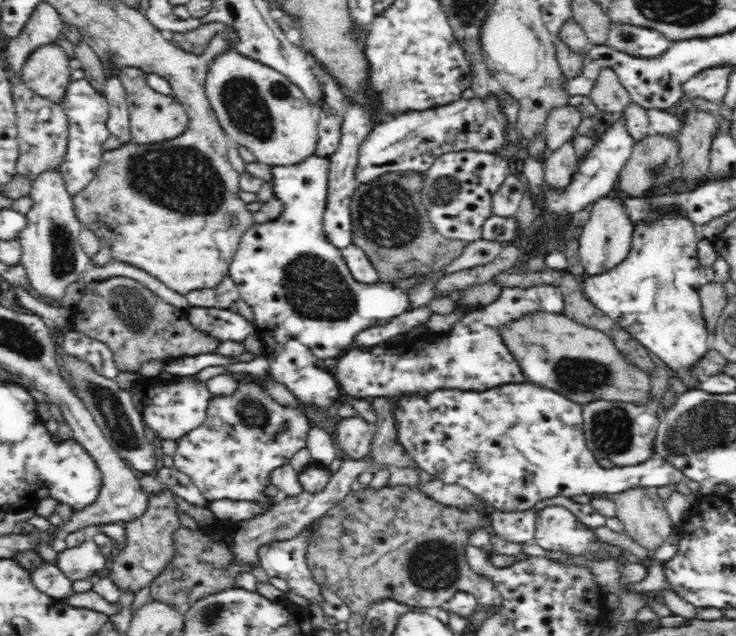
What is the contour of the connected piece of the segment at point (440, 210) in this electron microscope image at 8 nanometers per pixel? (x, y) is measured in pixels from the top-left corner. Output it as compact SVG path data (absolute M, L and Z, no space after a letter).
M464 150L438 156L434 164L422 173L422 202L434 228L452 240L472 242L482 239L482 226L492 216L491 198L508 174L508 161L497 152Z

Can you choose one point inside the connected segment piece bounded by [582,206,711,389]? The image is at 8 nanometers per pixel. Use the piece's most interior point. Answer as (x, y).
(654, 294)

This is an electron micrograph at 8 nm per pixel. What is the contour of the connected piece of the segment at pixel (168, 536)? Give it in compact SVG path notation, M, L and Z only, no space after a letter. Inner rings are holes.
M164 487L158 494L148 495L150 499L149 509L142 518L136 518L134 522L126 523L126 546L122 552L117 553L109 561L109 577L120 591L138 592L140 588L149 584L172 560L174 556L174 540L172 535L181 528L179 511L174 501L175 494Z

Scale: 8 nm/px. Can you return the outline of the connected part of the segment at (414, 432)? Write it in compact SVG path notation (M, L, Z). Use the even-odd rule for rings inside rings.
M524 382L520 384L509 384L494 387L485 391L472 390L458 390L453 387L438 387L435 390L428 391L430 396L404 396L396 402L396 412L394 412L395 434L396 440L404 446L408 456L422 468L432 474L436 480L442 481L447 485L456 485L468 490L470 493L474 492L476 497L480 496L480 500L488 500L488 506L491 510L498 510L507 513L521 513L524 510L530 510L536 502L550 499L557 496L564 496L572 499L583 494L593 496L614 497L623 491L629 490L632 487L650 487L658 488L660 486L673 486L676 483L686 481L685 474L679 472L678 469L667 464L664 460L657 460L657 458L650 458L642 463L632 466L615 466L612 468L604 468L597 463L597 459L591 450L586 448L584 444L585 436L583 431L582 407L583 405L577 402L568 400L561 394L553 390L536 386L535 384Z

